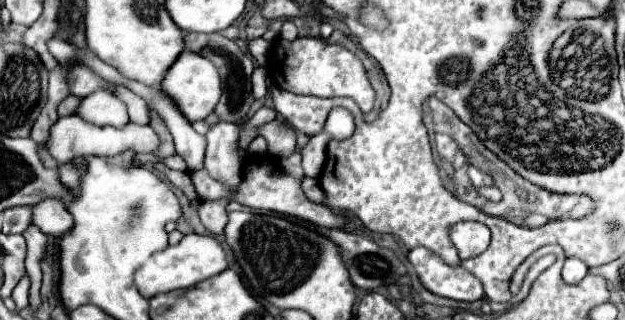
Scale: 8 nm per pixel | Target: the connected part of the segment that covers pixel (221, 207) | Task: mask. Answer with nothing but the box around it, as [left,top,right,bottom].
[198,200,229,235]

